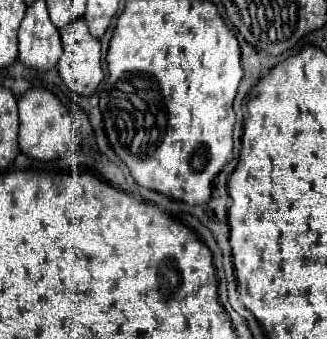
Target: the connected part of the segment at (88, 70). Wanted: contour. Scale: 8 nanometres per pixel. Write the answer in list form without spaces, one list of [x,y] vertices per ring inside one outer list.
[[[84,17],[60,31],[64,53],[58,61],[58,71],[64,83],[78,95],[90,95],[104,79],[100,41],[86,29]]]

